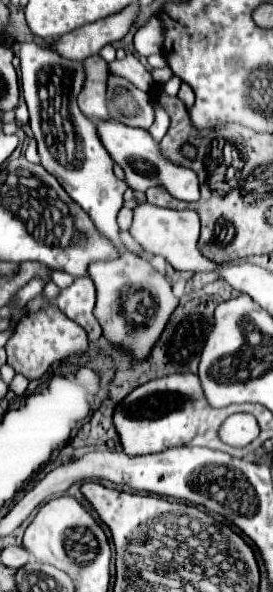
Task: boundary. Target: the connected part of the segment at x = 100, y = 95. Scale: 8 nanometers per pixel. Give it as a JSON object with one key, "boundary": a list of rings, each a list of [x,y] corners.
{"boundary":[[[96,54],[84,60],[86,82],[78,96],[78,106],[82,114],[92,120],[112,120],[106,106],[106,88],[108,88],[108,70],[106,62]]]}

